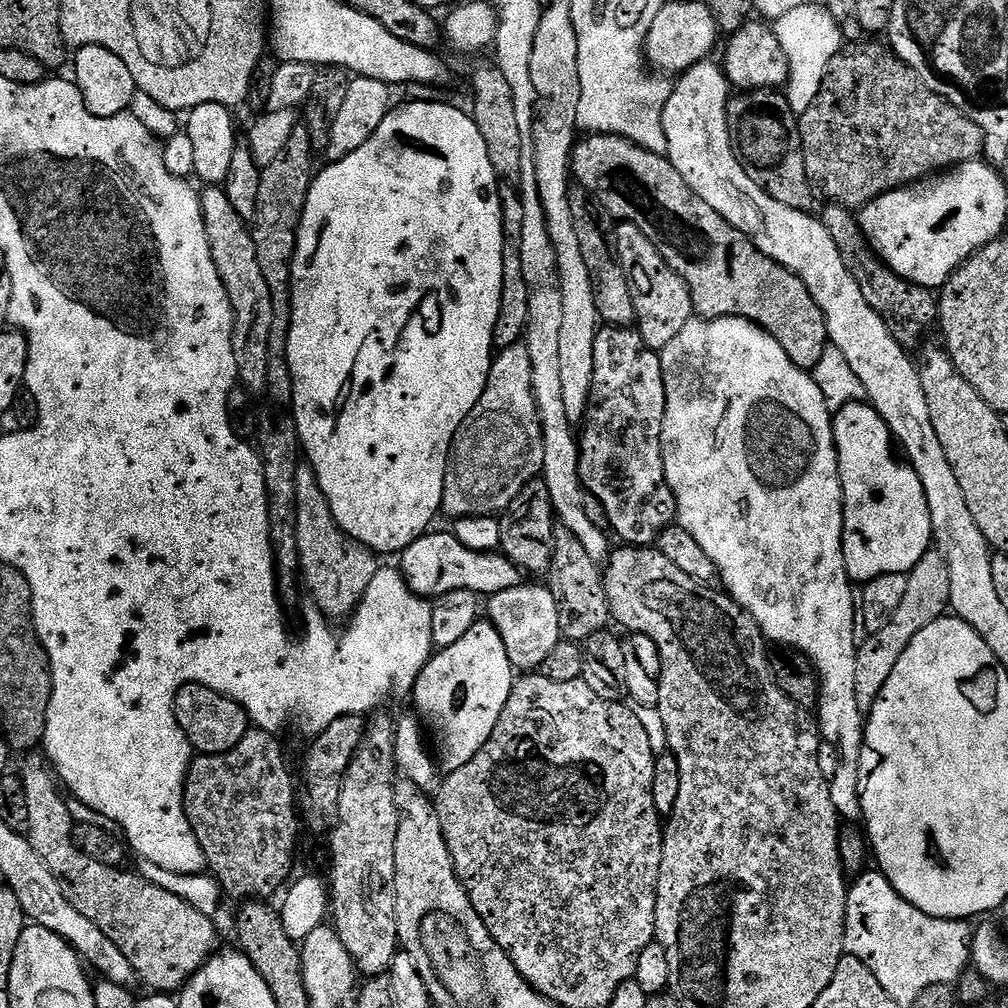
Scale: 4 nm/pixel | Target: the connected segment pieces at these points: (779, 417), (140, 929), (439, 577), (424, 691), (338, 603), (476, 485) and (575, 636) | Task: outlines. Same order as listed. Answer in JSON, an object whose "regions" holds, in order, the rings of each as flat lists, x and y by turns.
{"regions":[[[727,316,726,318,718,318,717,320,705,320,703,318,693,318,686,322,686,326,682,326,681,332,674,338,674,342,670,342,670,346,659,349,660,365,662,366,662,382,666,390,666,414,662,418,662,454,664,455,664,469,666,470,666,482,670,486,670,490,676,499,676,520,679,527,685,528,690,534,690,538,694,538,694,542,698,542,698,546,702,546,702,550,706,550,706,554,710,554,710,562,714,562,718,573,719,583,724,583,723,591,731,596,732,601,740,608,745,608,754,618,754,622,760,628,765,641,776,644,785,644,785,649,793,652,800,652,808,659,816,668,816,675,820,677,820,698,818,701,818,727,820,735,825,741,828,740,836,747,836,752,840,755,840,765,836,768,836,777,833,775,828,782,830,790,830,802,834,802,834,810,839,814,841,821,856,822,861,819,860,810,860,770,862,761,864,760,864,726,866,723,865,713,858,710,858,698,854,694,854,666,856,665,856,650,858,647,858,639,856,640,856,628,858,632,858,600,852,596,853,581,848,578,846,570,846,562,844,561,844,491,842,490,842,482,840,481,840,467,838,466,838,454,836,453,836,439,832,433,833,413,830,411,826,398,822,398,822,390,818,390,818,382,815,375,811,371,794,366,794,362,790,362,790,358,786,354,786,350,782,350,782,346,778,346,778,342,774,342,774,338,769,332,764,332,748,320,743,320,737,316]],[[36,755,23,757,22,779,30,810,26,835,38,858,42,858,54,878,58,878,70,906,74,906,78,914,86,914,86,918,90,918,90,922,94,922,94,926,130,958,130,966,134,966,141,985,144,983,156,994,179,993,188,979,217,951,213,918,169,891,151,885,135,871,102,866,102,862,83,856,72,839,74,819,67,802,60,797,61,785,45,757]],[[432,530,425,535,419,536,409,548,404,549,402,555,399,557,399,560,401,560,398,561,398,567,404,573,404,580,415,596,435,598,450,594,450,590,470,590,481,597,487,598,498,594,502,590,516,588,522,582,520,569,516,568,514,562,510,562,499,551,475,552,466,546,462,546,462,542,458,542,458,538,451,531,436,531]],[[484,618,477,619,476,624,466,630,465,636,454,642,454,646,439,649,429,660,410,696,416,699,415,715,426,729,435,759,445,773,466,766,466,762,470,762,470,758,474,758,474,754,486,746,490,734,494,734,494,726,498,726,498,718,510,698,513,683,514,669,506,654,502,634,498,634,493,624]],[[301,462,298,474,294,474,294,498,303,587,307,595,308,592,312,595,311,603,319,608,329,621,347,621,362,602,370,582,374,582,378,570,382,567,381,561,376,561,379,560,377,553,371,548,359,544,340,529,330,510,330,502,326,502,326,494,322,494,322,486,318,486,318,478,312,465,307,462]],[[523,343,495,353,478,406,454,434,446,462,443,515,496,516,508,511,518,494,543,473,542,426,532,389,530,354]],[[561,526,557,527,554,534,552,561,546,579,548,579,546,586,554,594,554,602,558,606,558,622,563,639,583,642,609,627,612,620,612,607,606,598,601,565,594,558,590,558,582,542,578,542,578,538,570,534,570,530]]]}

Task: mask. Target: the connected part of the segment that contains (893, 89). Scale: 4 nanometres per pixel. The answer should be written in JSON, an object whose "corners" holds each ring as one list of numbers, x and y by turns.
{"corners":[[852,44,841,48,840,52,830,62,829,68,825,72,824,81,821,84,821,91,814,98,813,105,805,113,799,116,800,137,802,138,802,154,806,162,806,174,808,182,817,193,825,196,825,201,833,204,839,204,842,208,849,210,859,210,864,208,872,200,877,200,882,194,892,192,895,188,911,186,925,178,931,178,945,170,951,170,960,167,960,165,977,159,984,150,984,135,982,130,962,110,958,110,950,102,946,102,906,62,898,59,891,47,880,44]]}

